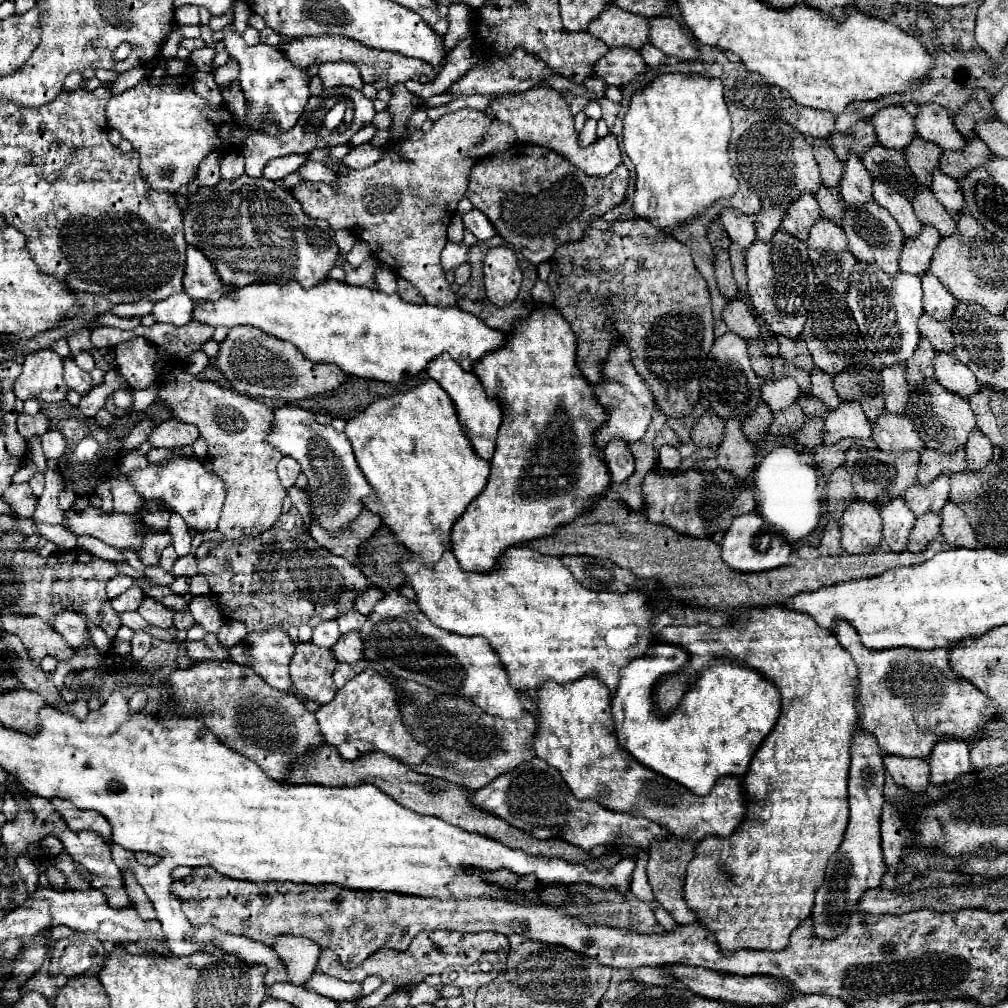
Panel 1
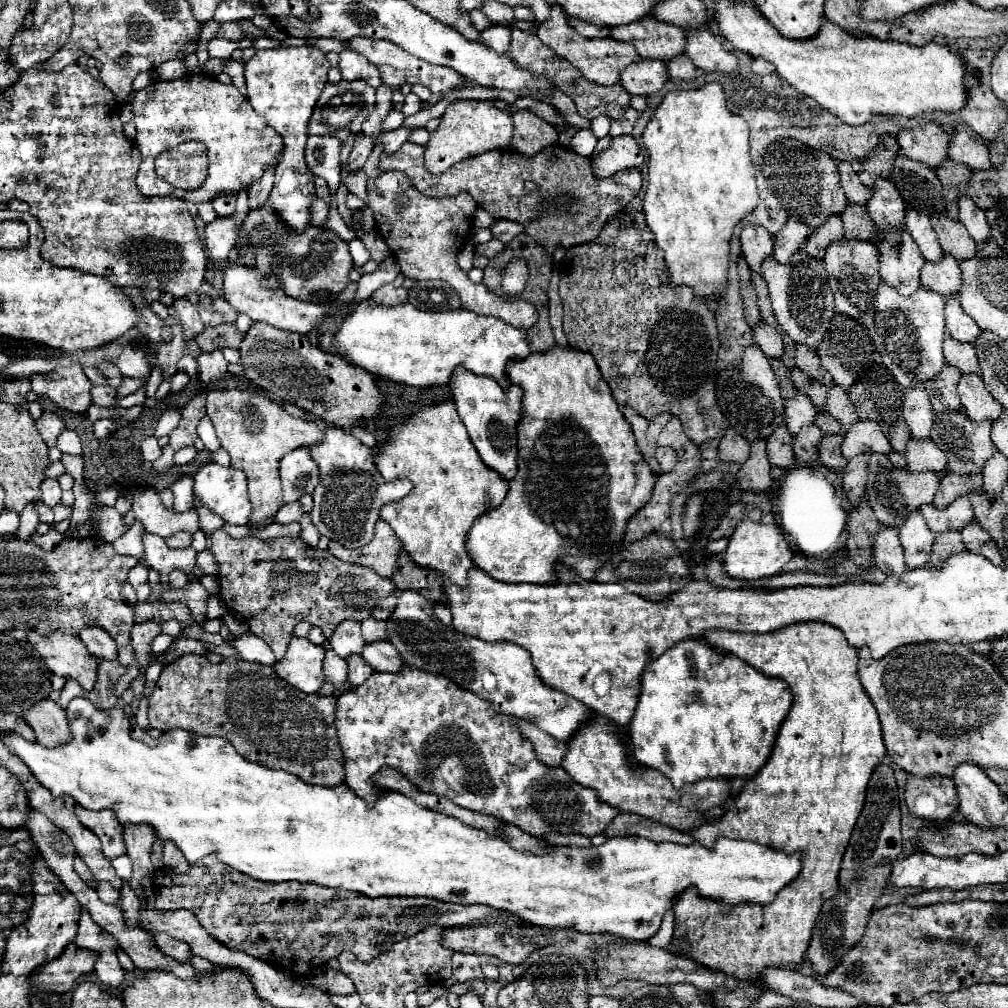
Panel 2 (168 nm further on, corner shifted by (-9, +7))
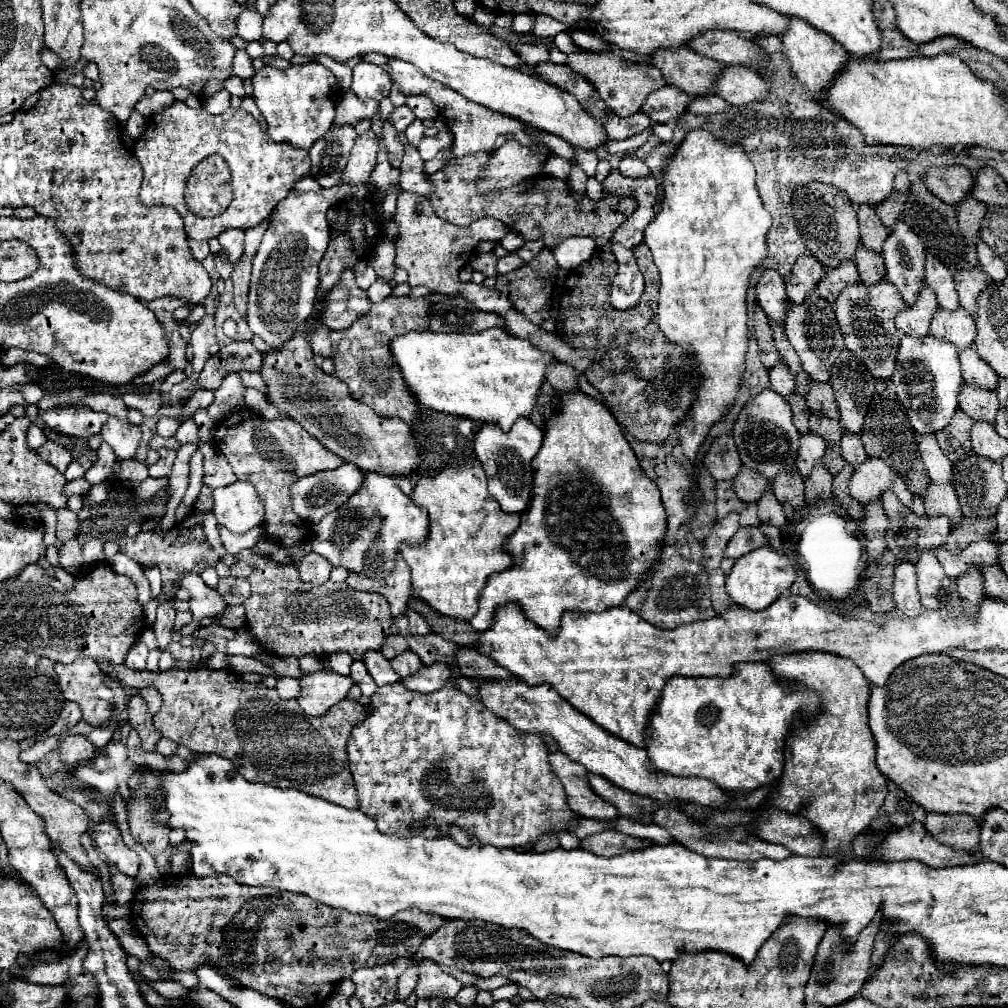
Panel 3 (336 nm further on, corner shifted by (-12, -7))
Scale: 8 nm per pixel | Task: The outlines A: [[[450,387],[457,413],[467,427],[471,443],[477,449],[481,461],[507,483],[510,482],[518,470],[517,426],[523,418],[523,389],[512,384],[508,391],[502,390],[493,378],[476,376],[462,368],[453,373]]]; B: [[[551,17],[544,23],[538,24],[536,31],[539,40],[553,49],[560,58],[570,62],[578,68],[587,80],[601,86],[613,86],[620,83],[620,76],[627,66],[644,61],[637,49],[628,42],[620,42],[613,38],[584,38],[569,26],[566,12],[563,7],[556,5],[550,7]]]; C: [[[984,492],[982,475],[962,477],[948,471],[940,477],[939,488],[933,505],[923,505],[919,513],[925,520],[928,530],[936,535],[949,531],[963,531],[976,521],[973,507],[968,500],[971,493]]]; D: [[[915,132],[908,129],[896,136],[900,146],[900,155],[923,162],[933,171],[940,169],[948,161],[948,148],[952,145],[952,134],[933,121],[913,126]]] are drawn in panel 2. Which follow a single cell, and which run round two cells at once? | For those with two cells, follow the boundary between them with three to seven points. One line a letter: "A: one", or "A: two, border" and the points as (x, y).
A: one
B: one
C: two, border (967, 497), (959, 496), (943, 509), (936, 509), (934, 504)
D: one

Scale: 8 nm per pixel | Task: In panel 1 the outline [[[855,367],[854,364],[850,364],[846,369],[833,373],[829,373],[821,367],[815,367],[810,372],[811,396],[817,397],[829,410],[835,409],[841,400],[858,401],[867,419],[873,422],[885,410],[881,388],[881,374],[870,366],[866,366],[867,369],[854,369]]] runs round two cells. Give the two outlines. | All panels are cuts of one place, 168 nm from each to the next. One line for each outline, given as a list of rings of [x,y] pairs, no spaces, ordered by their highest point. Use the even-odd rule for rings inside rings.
[[[850,364],[846,369],[832,373],[834,390],[843,401],[858,401],[867,419],[873,422],[885,410],[881,388],[881,374],[870,366],[866,366],[867,369],[854,369],[855,367],[854,364]]]
[[[815,367],[815,369],[810,372],[810,379],[811,396],[817,397],[829,410],[835,409],[841,399],[834,390],[832,373],[825,371],[825,369],[821,367]]]

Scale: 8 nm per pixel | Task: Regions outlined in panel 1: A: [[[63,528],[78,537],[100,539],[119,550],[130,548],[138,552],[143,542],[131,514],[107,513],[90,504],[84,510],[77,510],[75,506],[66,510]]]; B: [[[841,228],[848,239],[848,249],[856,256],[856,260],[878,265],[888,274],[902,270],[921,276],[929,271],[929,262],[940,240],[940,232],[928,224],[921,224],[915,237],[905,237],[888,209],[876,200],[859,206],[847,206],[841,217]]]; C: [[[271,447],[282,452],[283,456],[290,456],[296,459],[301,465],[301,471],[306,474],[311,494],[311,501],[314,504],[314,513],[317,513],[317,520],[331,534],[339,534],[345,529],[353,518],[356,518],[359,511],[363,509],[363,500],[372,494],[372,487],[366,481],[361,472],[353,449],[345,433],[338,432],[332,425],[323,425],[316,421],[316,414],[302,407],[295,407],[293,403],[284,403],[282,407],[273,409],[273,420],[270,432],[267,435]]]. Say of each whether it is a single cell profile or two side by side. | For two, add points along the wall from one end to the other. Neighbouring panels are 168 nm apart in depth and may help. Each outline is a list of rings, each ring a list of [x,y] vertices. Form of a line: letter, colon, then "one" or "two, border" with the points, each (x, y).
A: one
B: two, border (905, 237), (898, 255), (898, 266), (900, 269)
C: one

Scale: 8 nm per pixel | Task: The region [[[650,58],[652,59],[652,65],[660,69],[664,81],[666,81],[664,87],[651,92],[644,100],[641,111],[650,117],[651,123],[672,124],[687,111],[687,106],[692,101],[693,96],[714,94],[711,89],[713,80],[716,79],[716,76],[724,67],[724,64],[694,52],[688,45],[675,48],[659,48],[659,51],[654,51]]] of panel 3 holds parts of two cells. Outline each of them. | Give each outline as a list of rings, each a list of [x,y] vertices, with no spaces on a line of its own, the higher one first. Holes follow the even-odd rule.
[[[689,46],[659,48],[650,55],[652,65],[660,69],[664,81],[690,97],[714,94],[711,86],[724,64],[701,56]]]
[[[665,84],[664,87],[648,94],[641,109],[650,117],[651,123],[669,123],[678,120],[692,101],[692,97],[676,86]]]

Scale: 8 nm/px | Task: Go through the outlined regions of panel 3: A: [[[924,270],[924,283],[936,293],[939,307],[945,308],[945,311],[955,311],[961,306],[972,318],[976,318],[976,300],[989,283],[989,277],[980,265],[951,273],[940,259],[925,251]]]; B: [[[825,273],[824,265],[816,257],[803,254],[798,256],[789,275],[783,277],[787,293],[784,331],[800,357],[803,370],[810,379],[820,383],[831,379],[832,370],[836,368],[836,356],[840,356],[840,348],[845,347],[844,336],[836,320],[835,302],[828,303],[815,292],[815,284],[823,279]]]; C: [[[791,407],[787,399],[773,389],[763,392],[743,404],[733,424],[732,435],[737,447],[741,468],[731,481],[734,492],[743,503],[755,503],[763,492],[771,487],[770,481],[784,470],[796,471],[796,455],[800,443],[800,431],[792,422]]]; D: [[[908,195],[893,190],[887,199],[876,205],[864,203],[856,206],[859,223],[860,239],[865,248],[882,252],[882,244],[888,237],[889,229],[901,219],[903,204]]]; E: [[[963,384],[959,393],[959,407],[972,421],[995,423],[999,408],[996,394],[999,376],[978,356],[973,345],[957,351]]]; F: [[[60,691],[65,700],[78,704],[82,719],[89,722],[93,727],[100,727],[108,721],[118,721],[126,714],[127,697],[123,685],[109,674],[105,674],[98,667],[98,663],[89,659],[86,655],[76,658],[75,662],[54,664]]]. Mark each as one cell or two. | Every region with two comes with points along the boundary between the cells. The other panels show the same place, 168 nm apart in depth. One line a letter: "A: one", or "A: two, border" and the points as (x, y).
A: two, border (953, 273), (952, 281), (960, 305)
B: two, border (814, 289), (801, 302), (787, 300)
C: two, border (741, 463), (757, 471), (769, 482)
D: two, border (874, 206), (876, 215), (889, 228)
E: two, border (963, 381), (979, 387), (994, 391)
F: one

